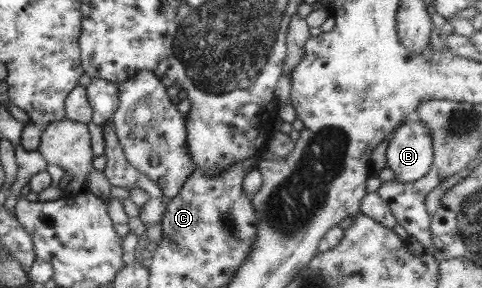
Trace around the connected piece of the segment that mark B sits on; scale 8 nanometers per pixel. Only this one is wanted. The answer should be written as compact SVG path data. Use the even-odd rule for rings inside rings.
M416 116L409 117L392 132L386 153L387 168L392 171L395 183L412 183L424 177L430 169L433 160L432 139L428 135L428 129Z

